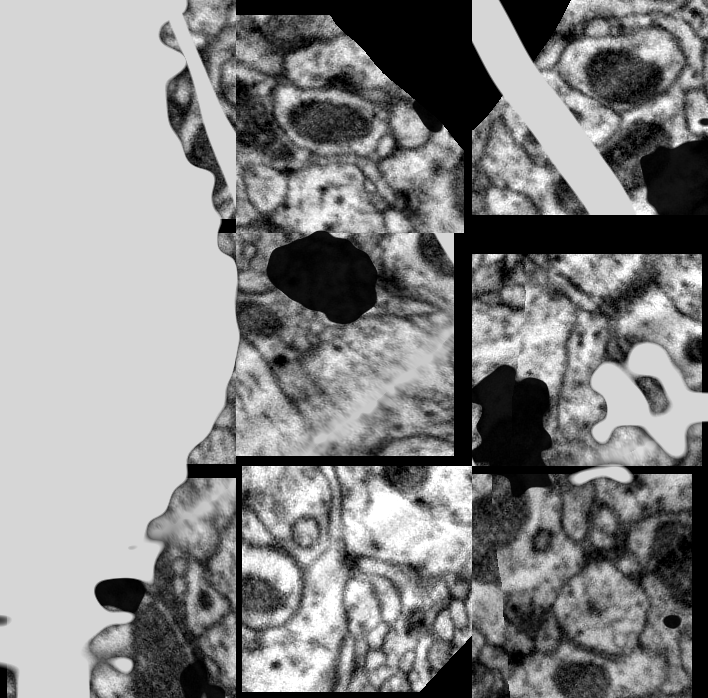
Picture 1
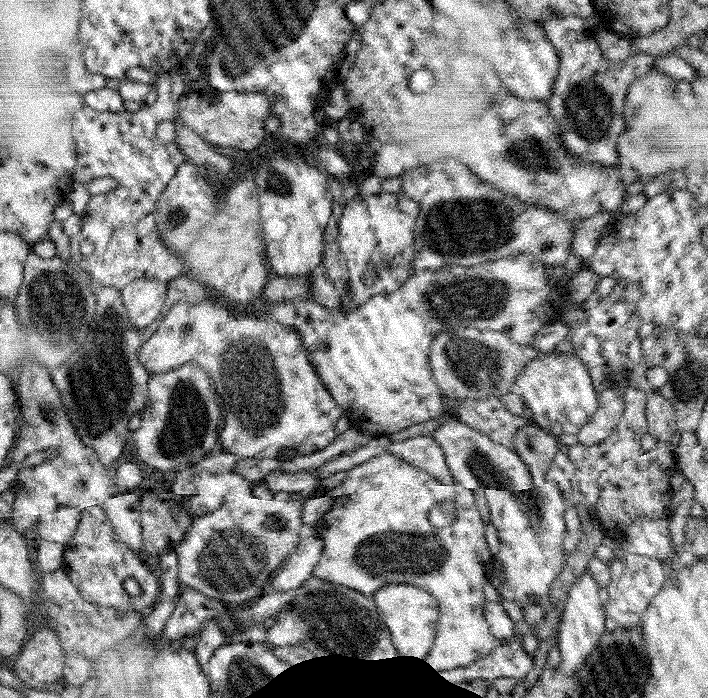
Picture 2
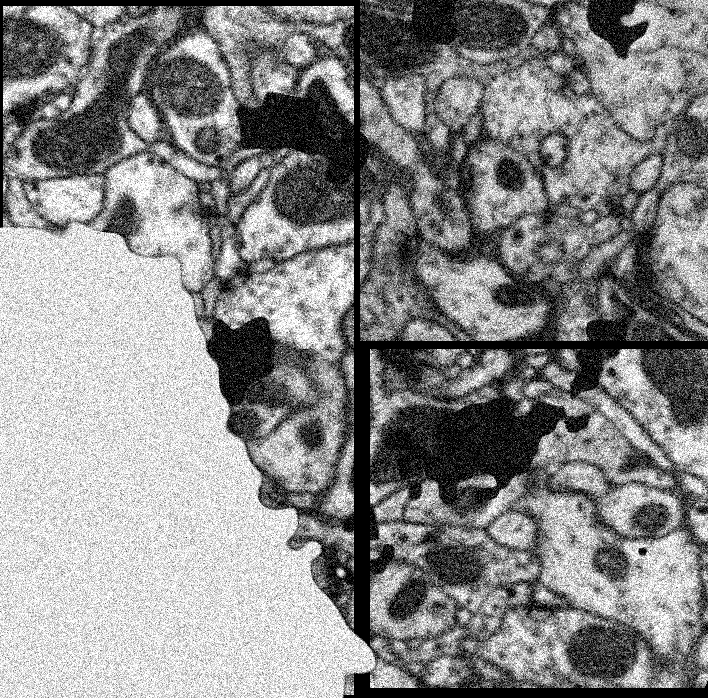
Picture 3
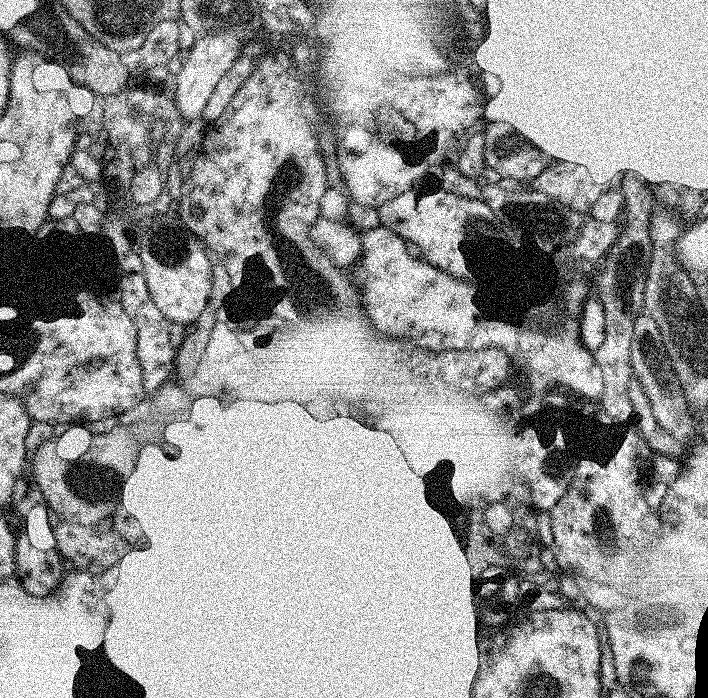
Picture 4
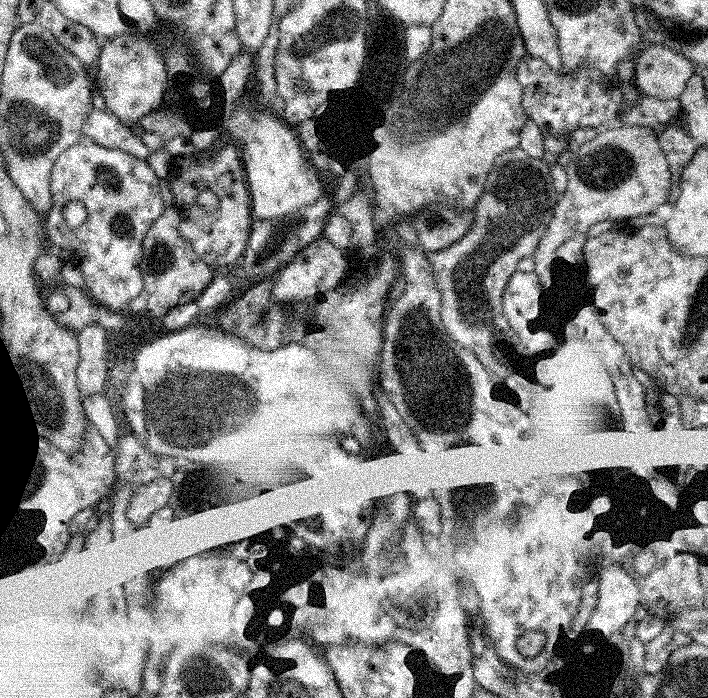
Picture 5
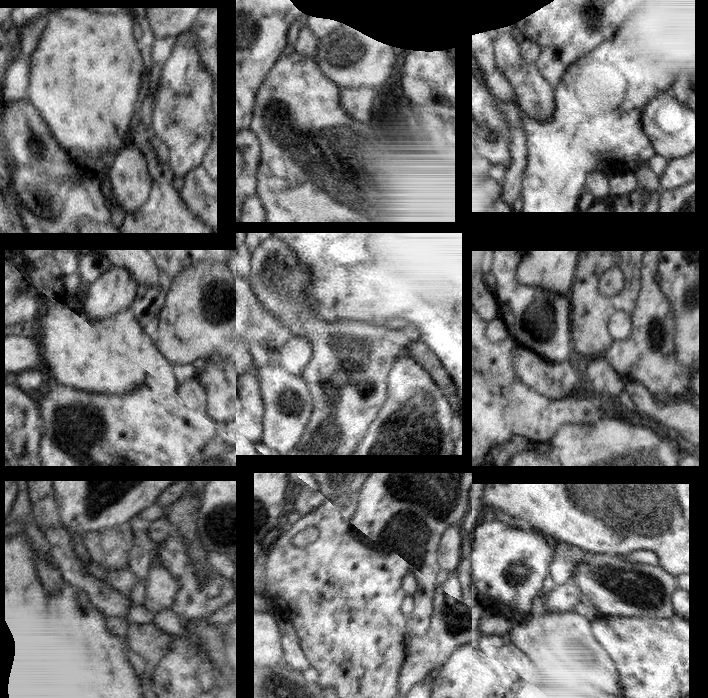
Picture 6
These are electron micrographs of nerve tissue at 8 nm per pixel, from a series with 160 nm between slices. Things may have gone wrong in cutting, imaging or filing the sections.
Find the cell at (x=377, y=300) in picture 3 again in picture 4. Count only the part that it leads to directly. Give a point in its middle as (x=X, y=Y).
(x=452, y=381)

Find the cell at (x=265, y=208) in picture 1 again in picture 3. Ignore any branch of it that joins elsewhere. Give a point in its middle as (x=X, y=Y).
(x=457, y=100)

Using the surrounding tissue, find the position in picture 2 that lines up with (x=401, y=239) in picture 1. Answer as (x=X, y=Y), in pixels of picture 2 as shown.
(x=521, y=331)

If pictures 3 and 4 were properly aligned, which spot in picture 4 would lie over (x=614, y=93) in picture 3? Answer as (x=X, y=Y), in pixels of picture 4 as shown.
(x=654, y=531)

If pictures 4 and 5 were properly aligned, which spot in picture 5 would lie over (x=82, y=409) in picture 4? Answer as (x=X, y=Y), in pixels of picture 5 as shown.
(x=634, y=235)

